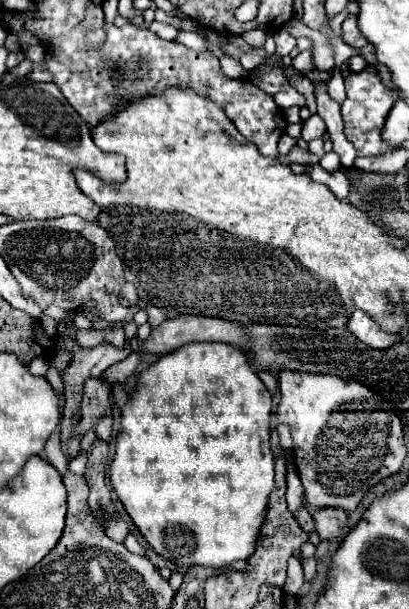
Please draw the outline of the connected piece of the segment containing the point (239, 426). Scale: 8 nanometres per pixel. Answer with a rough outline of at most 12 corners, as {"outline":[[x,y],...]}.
{"outline":[[231,344],[141,372],[111,484],[153,550],[223,568],[273,490]]}

